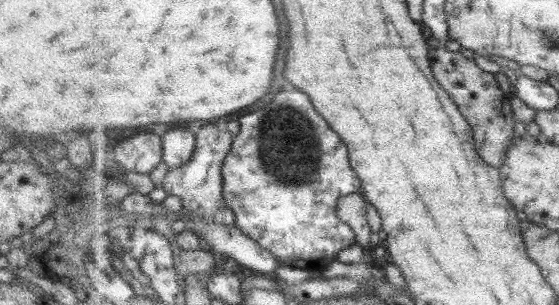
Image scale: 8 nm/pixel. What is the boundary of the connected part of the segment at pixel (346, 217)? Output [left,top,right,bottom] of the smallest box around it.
[338,192,375,259]

